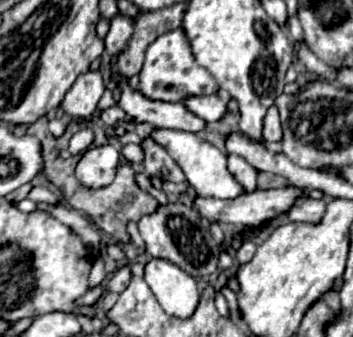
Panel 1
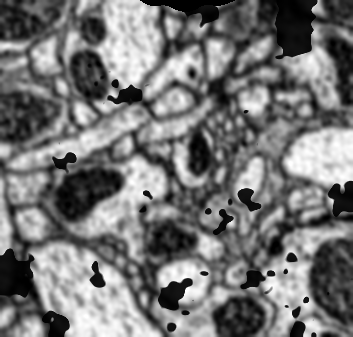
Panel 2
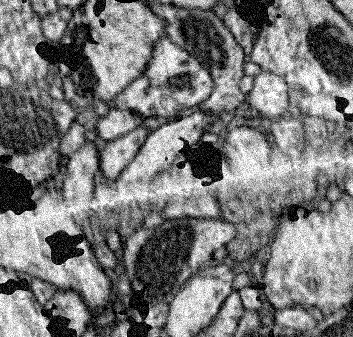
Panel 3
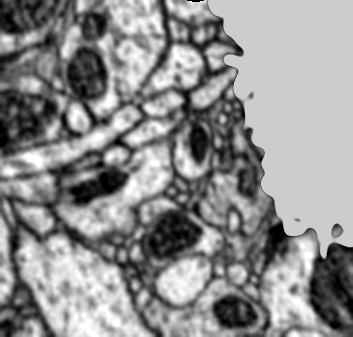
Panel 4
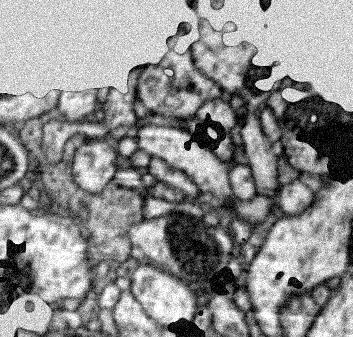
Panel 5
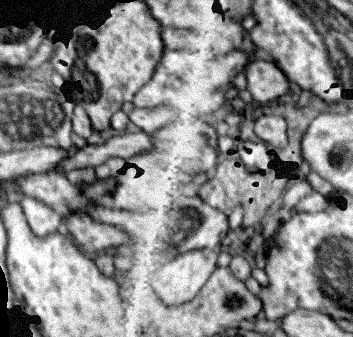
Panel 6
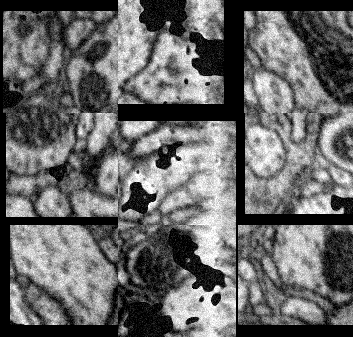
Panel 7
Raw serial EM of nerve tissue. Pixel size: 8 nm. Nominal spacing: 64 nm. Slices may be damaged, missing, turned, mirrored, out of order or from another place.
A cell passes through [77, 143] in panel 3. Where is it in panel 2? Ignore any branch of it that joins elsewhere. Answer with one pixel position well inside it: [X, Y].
[85, 116]

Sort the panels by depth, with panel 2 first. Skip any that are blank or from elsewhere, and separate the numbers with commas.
2, 4, 6, 1, 7, 5, 3

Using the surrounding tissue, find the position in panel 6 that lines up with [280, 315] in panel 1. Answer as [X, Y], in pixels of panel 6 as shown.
[73, 335]

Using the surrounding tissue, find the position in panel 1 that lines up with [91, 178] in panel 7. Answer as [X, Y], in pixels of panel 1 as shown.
[262, 179]

